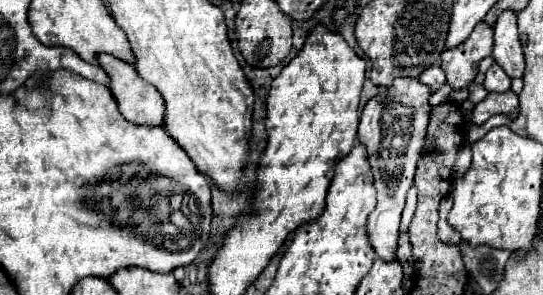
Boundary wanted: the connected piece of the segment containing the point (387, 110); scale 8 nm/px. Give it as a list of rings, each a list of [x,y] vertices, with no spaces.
[[[396,78],[394,84],[374,98],[370,98],[362,110],[358,126],[358,142],[366,144],[370,154],[370,166],[374,184],[378,188],[378,206],[368,218],[368,238],[380,258],[394,260],[398,248],[398,226],[406,202],[406,192],[414,184],[414,162],[426,136],[430,114],[430,86],[418,78]]]

